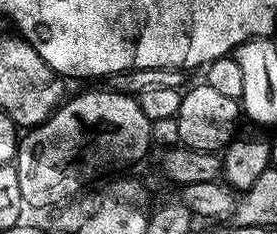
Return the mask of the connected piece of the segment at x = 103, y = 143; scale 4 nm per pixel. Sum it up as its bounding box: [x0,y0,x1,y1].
[16,88,152,210]

